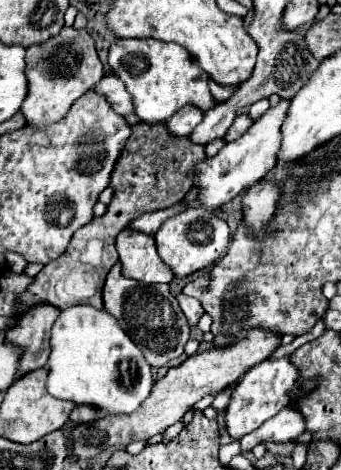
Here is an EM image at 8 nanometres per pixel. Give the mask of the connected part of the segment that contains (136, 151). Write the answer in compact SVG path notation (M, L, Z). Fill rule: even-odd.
M138 123L138 125L132 125L130 129L132 133L110 177L110 187L114 189L114 197L106 213L102 217L94 217L86 227L78 229L74 233L74 239L70 241L70 247L64 251L64 255L60 255L54 263L48 263L36 275L34 283L24 293L20 293L18 297L22 303L20 313L24 313L28 307L38 305L42 301L56 305L58 309L66 309L76 303L88 303L92 307L102 309L104 279L110 267L118 261L118 251L114 245L116 235L138 215L146 211L170 207L194 187L194 179L196 179L194 169L196 165L206 161L206 153L202 145L192 143L188 137L170 135L164 123L158 123L154 127L142 127L142 123ZM68 283L72 285L72 291L68 291ZM78 289L80 293L88 293L88 295L78 299Z

